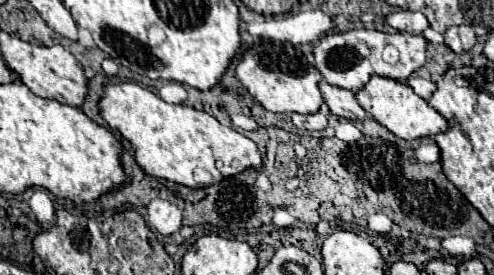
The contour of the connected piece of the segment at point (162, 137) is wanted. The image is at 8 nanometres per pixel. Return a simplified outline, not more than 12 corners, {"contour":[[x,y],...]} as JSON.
{"contour":[[135,82],[99,108],[155,178],[205,188],[261,168],[253,140]]}

